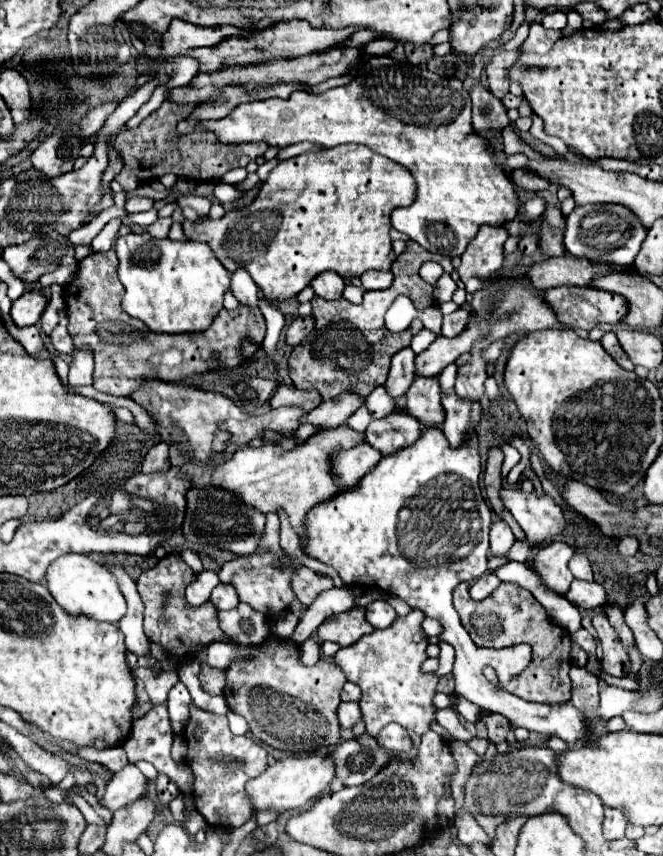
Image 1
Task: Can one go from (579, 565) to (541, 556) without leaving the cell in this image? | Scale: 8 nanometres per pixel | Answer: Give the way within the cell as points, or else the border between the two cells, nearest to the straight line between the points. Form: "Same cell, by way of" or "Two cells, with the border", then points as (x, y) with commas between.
Two cells, with the border (574, 553), (574, 556), (571, 558), (571, 560), (569, 560), (568, 565), (569, 570), (573, 573), (574, 578)

